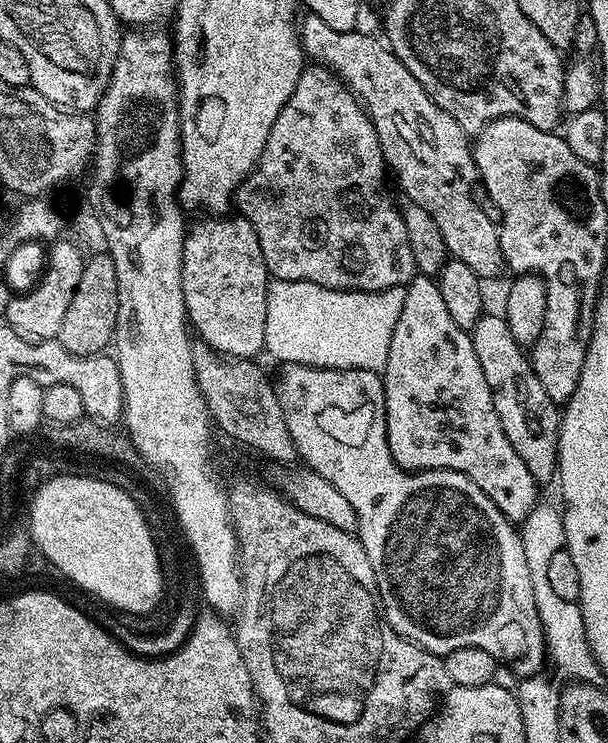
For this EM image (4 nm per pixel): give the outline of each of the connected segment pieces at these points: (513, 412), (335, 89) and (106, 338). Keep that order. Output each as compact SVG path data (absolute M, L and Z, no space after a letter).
M503 315L481 316L480 321L470 329L470 335L474 354L478 354L478 362L486 378L486 386L490 386L498 422L502 422L502 430L510 440L510 446L514 446L538 485L545 486L551 480L553 483L558 476L560 459L561 409L552 401L550 394L546 394L546 386L542 386L525 349L514 342L514 334L510 334L510 326L504 321Z
M308 66L298 78L298 86L294 94L282 106L274 126L270 126L270 134L266 138L266 146L258 158L252 173L242 181L234 193L234 204L239 215L245 216L254 226L254 234L258 234L258 246L262 246L262 258L268 267L269 277L278 280L297 280L298 282L314 282L327 288L342 288L345 292L381 292L387 288L407 286L412 277L417 275L414 254L410 250L410 242L406 234L406 226L400 217L397 201L388 197L384 189L384 172L386 165L382 146L378 142L378 134L374 130L368 113L364 111L356 95L344 84L343 80L323 66Z
M100 250L97 256L89 255L84 262L82 279L74 298L70 298L70 307L62 317L62 330L59 341L72 356L99 356L104 348L113 343L118 322L118 273L114 271L114 262L107 251Z

